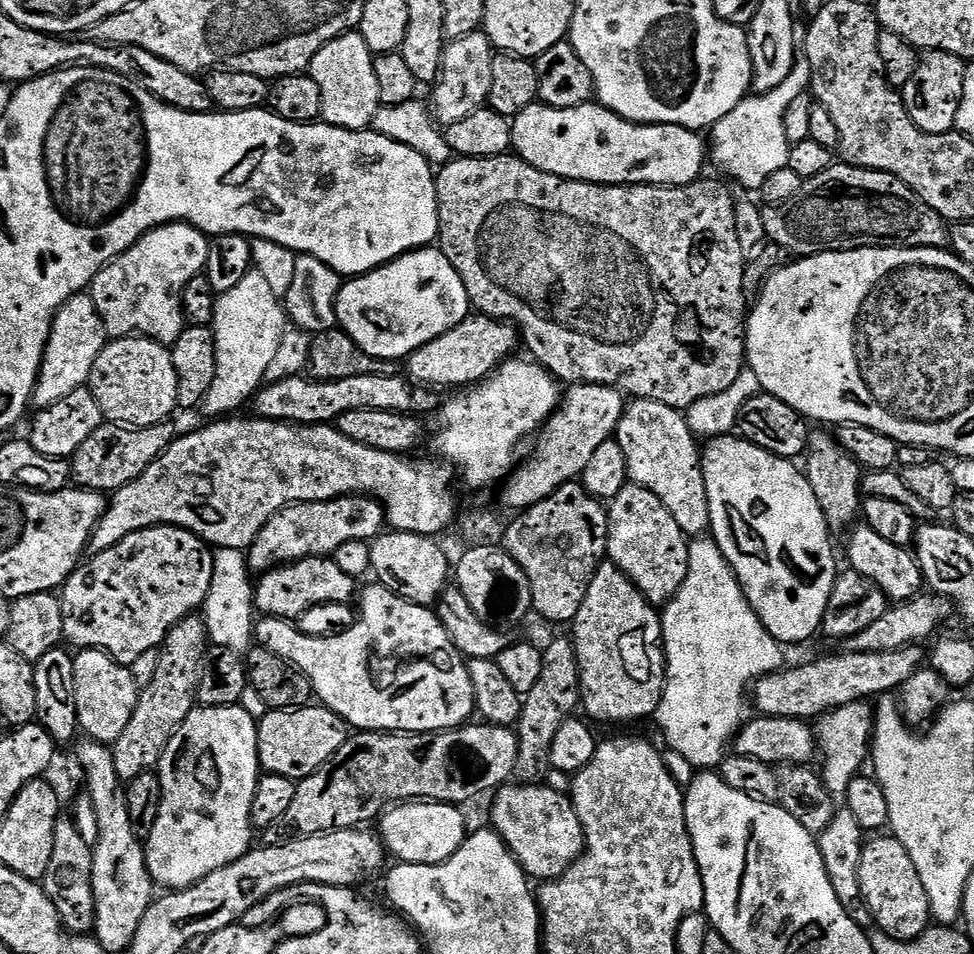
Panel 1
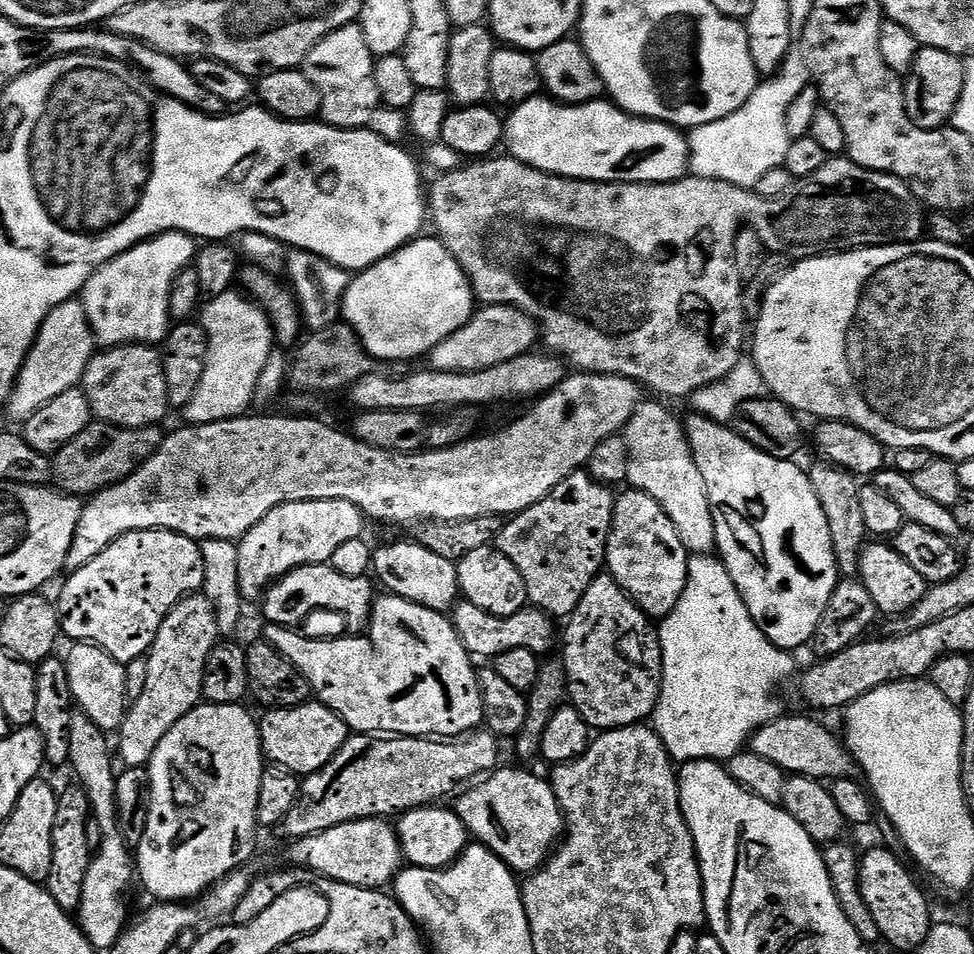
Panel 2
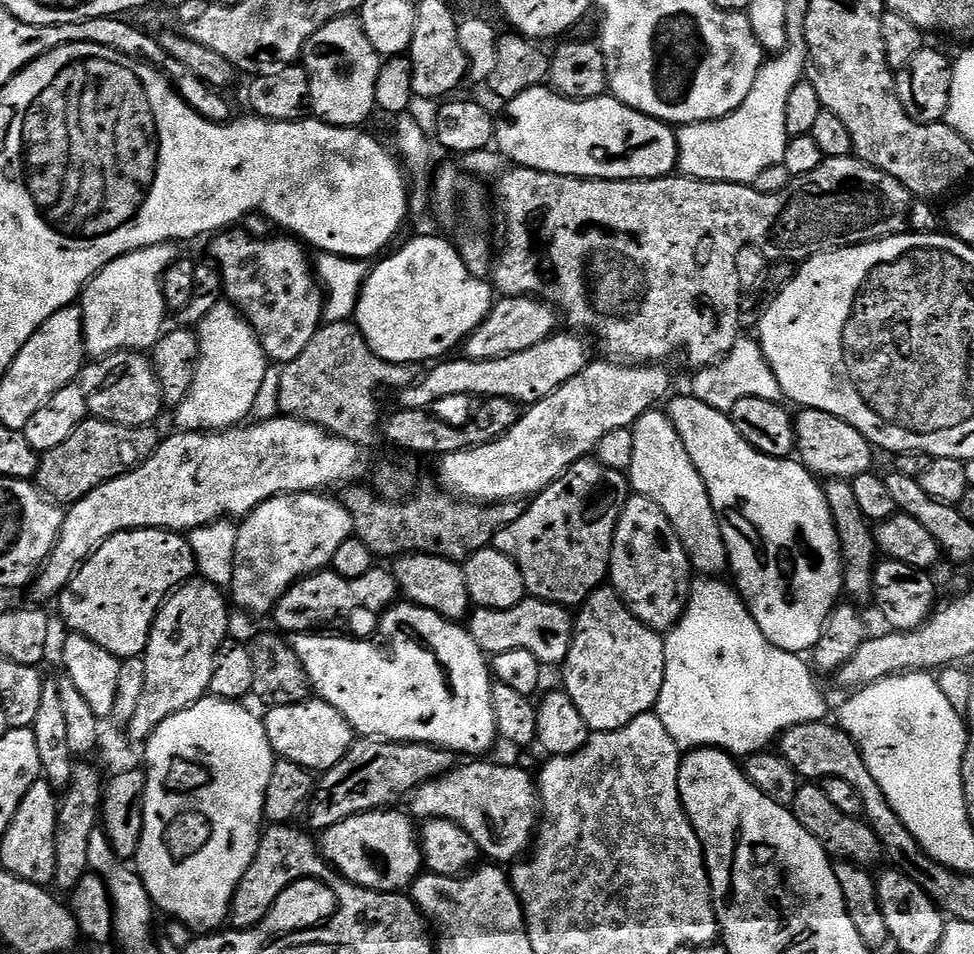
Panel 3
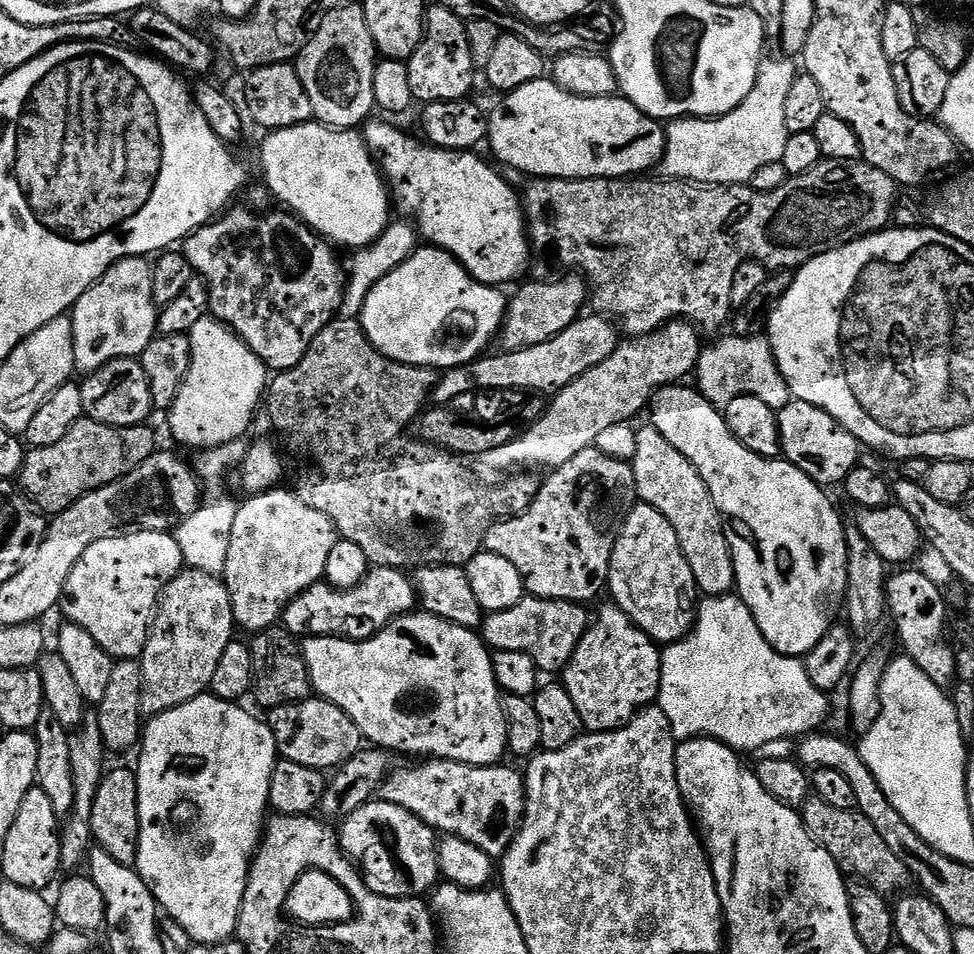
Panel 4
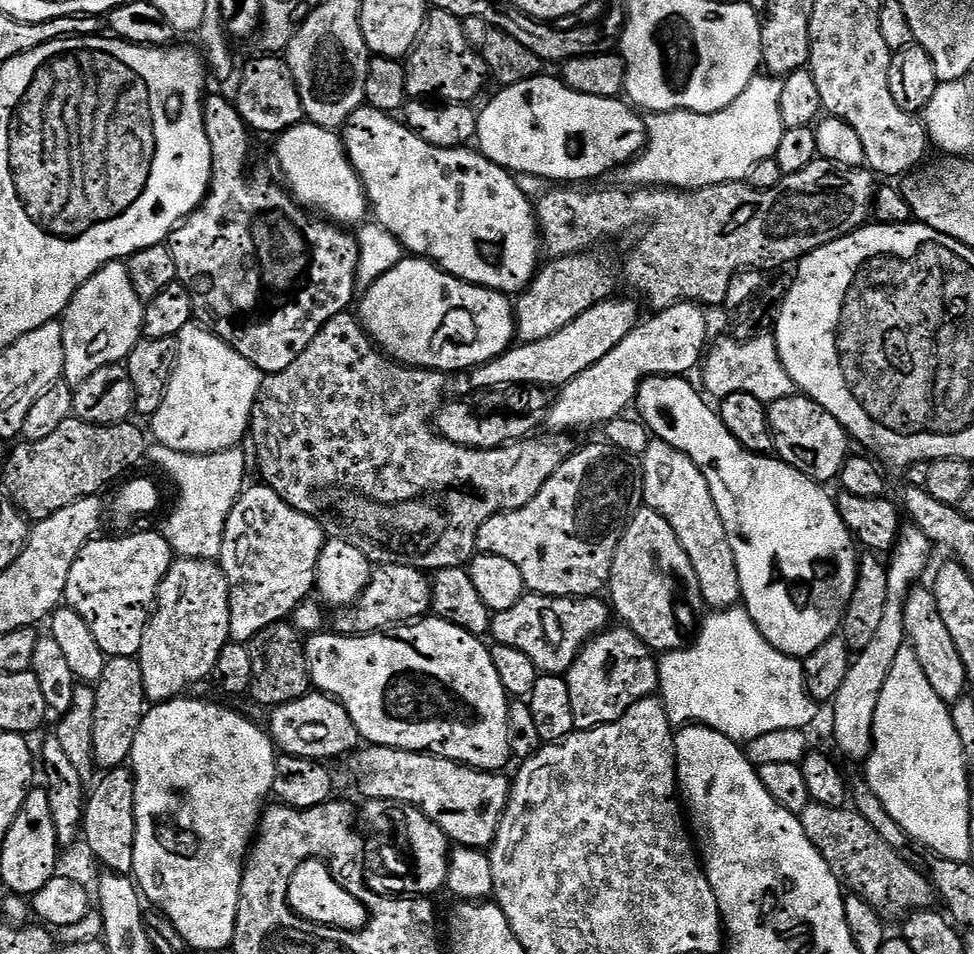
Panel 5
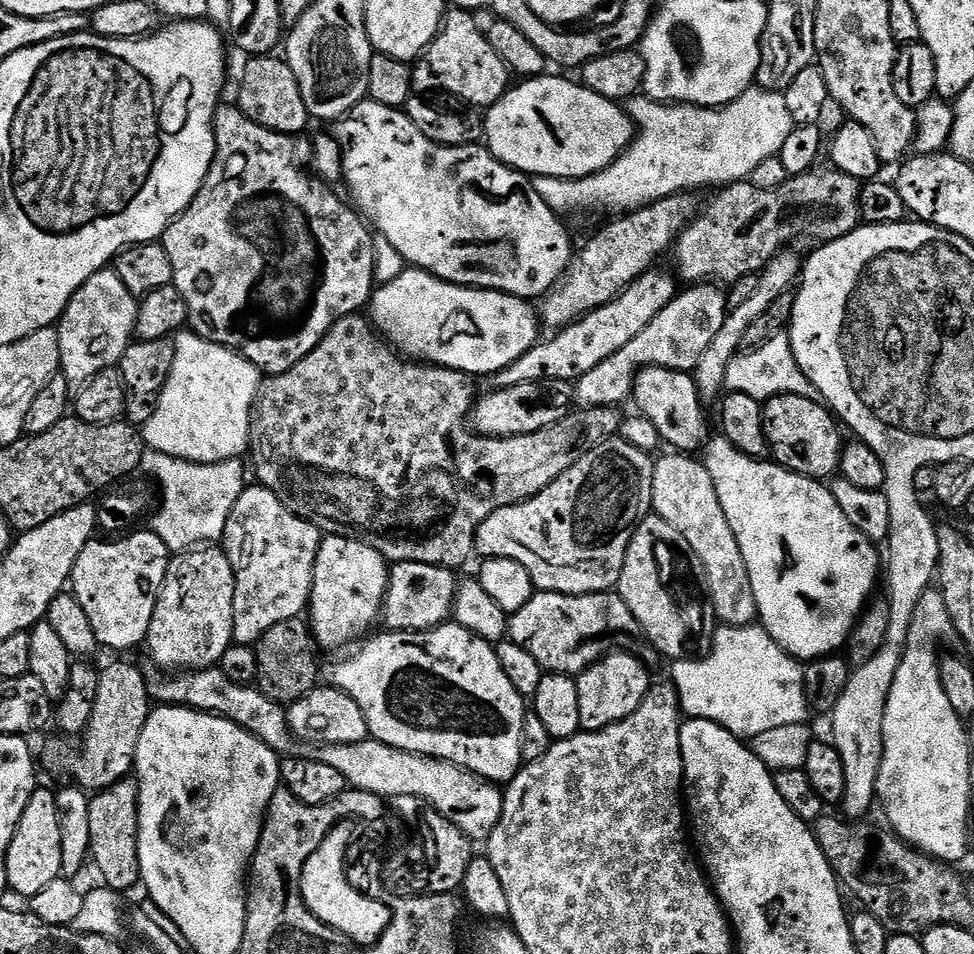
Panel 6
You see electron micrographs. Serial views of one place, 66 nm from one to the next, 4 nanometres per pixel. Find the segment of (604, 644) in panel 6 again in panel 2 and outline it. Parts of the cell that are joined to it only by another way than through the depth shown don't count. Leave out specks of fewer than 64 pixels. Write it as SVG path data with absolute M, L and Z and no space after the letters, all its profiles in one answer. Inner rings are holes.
M461 599L451 613L450 619L466 650L476 658L494 658L498 654L506 654L506 650L530 650L544 658L551 653L548 651L558 644L557 621L547 612L531 606L525 606L509 616L492 616L486 610L474 606L469 600Z

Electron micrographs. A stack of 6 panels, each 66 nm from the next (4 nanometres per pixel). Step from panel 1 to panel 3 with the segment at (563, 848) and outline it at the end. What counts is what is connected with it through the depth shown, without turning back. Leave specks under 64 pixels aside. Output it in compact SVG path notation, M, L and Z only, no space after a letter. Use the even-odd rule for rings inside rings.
M468 763L472 764L453 767L445 776L434 778L417 788L410 797L411 815L420 822L454 822L466 830L470 838L474 838L481 853L492 859L489 861L500 866L511 865L519 861L534 844L538 813L541 811L537 781L533 773L531 776L524 768L511 768L508 764Z

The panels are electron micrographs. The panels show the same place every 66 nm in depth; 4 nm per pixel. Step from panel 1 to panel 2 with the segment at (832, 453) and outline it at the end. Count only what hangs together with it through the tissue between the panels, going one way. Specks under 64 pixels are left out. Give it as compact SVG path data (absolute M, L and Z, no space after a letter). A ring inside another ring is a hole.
M819 463L813 468L809 467L807 473L814 486L814 494L818 494L818 502L822 502L822 510L826 510L826 523L830 525L830 542L834 542L836 565L841 577L859 577L860 555L870 540L870 534L866 530L866 522L862 515L861 481L836 464Z

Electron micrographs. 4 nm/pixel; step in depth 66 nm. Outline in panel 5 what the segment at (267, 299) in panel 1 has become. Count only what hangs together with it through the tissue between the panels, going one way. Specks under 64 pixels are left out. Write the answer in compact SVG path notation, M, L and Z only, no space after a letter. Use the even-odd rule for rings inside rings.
M187 324L181 330L176 369L172 371L164 401L151 413L155 443L186 454L237 447L240 439L249 435L252 408L262 383L262 373L241 352L234 351L211 327L199 328L198 324Z

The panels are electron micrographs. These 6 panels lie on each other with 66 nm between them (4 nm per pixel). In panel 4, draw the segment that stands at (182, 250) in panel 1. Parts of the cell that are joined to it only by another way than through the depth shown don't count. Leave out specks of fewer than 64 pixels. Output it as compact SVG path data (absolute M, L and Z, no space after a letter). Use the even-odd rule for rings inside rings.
M144 258L117 260L106 275L78 298L70 313L76 372L91 374L115 360L138 358L158 335L158 305L152 293L152 264Z

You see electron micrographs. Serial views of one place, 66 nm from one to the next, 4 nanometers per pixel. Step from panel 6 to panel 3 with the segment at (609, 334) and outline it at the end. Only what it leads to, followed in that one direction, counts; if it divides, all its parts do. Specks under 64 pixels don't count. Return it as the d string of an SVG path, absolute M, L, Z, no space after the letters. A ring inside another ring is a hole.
M553 334L548 339L538 342L538 346L530 346L530 350L522 350L518 354L510 354L493 360L470 360L444 358L433 363L429 372L425 371L416 383L399 393L399 407L404 410L413 408L431 409L434 402L451 396L467 396L469 398L506 398L516 401L520 406L531 406L542 398L549 396L558 386L570 382L580 371L588 367L590 357L584 349L579 335L560 336Z

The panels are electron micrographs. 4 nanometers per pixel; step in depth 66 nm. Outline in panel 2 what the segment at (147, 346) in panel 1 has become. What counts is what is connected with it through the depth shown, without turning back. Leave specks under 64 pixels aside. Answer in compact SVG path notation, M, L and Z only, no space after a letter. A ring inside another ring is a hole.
M124 344L120 348L97 351L86 366L82 387L93 417L102 424L117 424L120 428L151 428L159 425L160 419L170 412L164 358L151 344Z

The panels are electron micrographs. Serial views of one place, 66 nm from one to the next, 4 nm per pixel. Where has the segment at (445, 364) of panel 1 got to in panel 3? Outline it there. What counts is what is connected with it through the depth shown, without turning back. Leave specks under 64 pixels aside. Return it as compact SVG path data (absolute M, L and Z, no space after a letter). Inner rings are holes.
M505 296L497 299L488 316L471 332L462 345L462 352L470 360L493 360L538 346L557 331L558 312L551 303L535 296Z

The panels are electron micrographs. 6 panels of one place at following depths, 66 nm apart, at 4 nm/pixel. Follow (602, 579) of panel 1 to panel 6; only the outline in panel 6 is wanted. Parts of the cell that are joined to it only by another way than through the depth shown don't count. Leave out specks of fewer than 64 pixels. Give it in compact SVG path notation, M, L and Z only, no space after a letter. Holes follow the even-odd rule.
M617 650L601 656L598 663L590 665L585 672L575 677L581 729L585 732L597 732L634 714L634 710L642 706L648 689L654 683L653 677L648 677L648 672L649 665L639 656L628 650Z

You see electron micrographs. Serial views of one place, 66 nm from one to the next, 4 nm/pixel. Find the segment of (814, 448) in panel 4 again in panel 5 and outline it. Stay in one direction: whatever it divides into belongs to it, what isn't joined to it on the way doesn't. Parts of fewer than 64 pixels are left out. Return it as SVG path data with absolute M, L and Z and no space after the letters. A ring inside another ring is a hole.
M793 394L771 401L768 421L772 423L772 434L776 437L776 452L785 464L797 468L817 482L835 481L839 477L850 455L850 437L838 418L834 418L834 414L818 406L818 402L809 396Z

